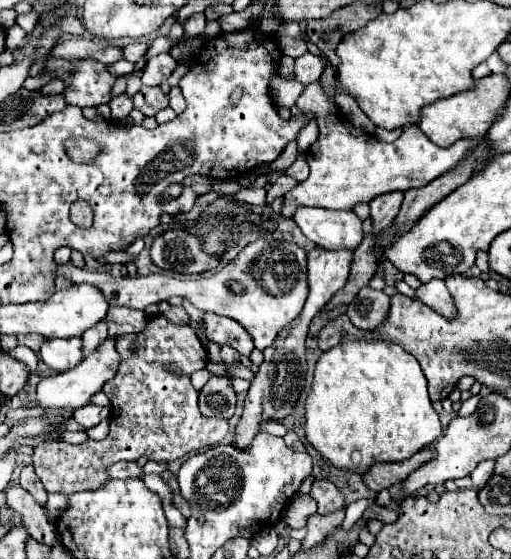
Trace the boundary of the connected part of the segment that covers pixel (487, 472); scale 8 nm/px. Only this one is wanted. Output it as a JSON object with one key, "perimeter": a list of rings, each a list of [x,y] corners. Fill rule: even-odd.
{"perimeter":[[[484,460],[484,462],[480,462],[480,466],[470,474],[470,478],[472,478],[472,482],[474,482],[474,486],[480,490],[480,488],[484,488],[484,484],[488,482],[488,478],[492,476],[492,470],[494,470],[494,460]]]}

